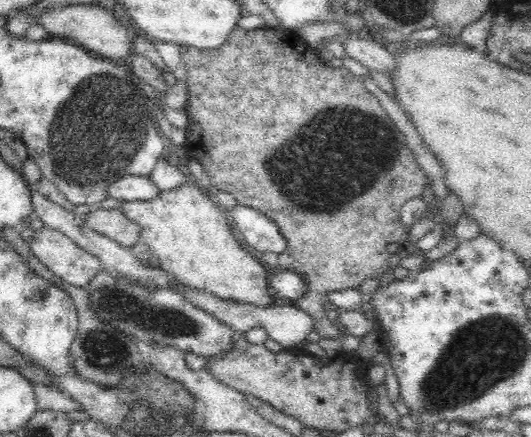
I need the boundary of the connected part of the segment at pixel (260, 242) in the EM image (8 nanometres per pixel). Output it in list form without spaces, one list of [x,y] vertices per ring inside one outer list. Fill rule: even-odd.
[[[237,205],[229,216],[242,232],[242,238],[248,246],[256,248],[258,252],[275,252],[277,255],[285,251],[286,239],[282,237],[276,223],[260,214],[260,211]]]

